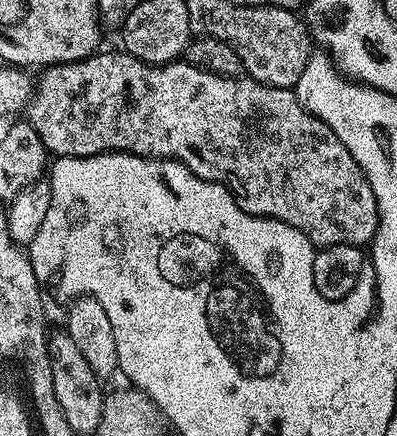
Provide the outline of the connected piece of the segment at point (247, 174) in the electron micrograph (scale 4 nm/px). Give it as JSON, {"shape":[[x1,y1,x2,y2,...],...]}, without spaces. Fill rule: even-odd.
{"shape":[[98,51,82,61,48,66,42,73,29,98,27,120,54,158,133,153,137,157,177,161,195,175,225,186,243,211,287,223,303,231,316,247,365,247,376,233,379,215,371,183,367,183,359,163,343,147,339,135,305,109,293,89,264,85,248,75,215,75,184,59,169,65,148,65,124,51]]}

